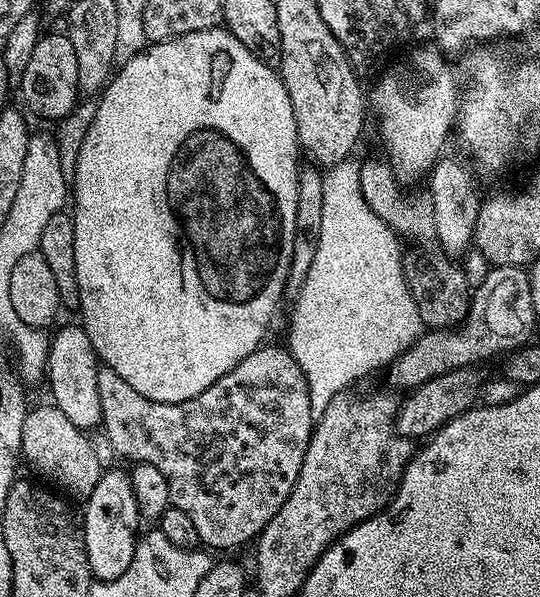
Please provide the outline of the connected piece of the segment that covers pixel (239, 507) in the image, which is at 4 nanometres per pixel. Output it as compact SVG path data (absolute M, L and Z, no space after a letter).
M268 346L257 347L241 363L234 365L234 369L230 369L230 373L218 377L218 381L214 381L214 385L206 387L202 393L189 395L188 399L181 403L150 401L146 397L142 397L142 393L138 393L138 389L130 389L130 385L126 385L126 381L122 381L122 377L118 377L118 373L114 373L114 369L109 367L101 366L98 373L98 405L102 405L102 432L104 431L105 437L108 438L109 445L122 458L132 459L133 464L154 465L154 469L158 469L158 473L162 473L162 477L166 477L171 506L182 509L182 513L186 513L186 517L190 517L190 521L194 521L194 529L198 529L201 544L208 549L217 547L220 551L228 551L231 547L242 546L243 543L251 544L264 532L266 525L274 517L274 513L278 513L278 509L282 509L286 497L290 497L290 493L294 489L294 481L298 481L302 461L306 457L308 442L312 440L314 416L310 409L310 393L306 389L306 377L302 377L302 369L298 369L298 361L294 361L294 357L283 346Z

